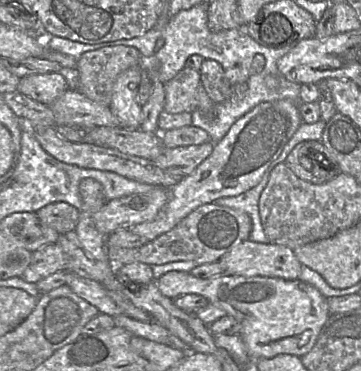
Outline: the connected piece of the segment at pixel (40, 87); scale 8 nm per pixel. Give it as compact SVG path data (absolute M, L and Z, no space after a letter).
M59 72L27 76L21 79L17 91L46 105L53 103L68 89Z

